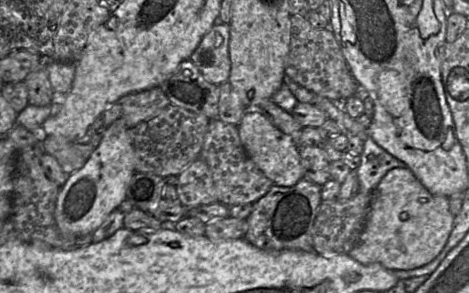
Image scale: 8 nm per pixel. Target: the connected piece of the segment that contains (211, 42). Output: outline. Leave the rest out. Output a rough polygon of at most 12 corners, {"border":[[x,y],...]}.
{"border":[[214,25],[189,58],[204,78],[228,81],[230,29]]}

